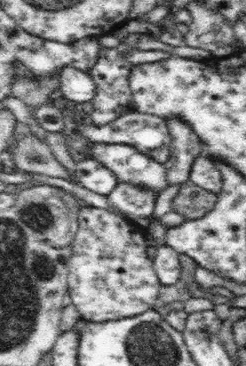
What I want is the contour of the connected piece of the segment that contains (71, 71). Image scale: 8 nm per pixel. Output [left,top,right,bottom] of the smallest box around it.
[58,67,96,102]

